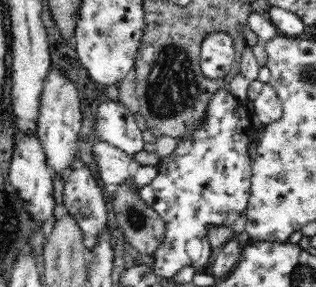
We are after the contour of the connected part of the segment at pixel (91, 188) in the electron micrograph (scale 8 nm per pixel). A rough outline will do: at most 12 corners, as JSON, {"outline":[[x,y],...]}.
{"outline":[[86,164],[68,174],[62,202],[92,251],[111,211]]}

